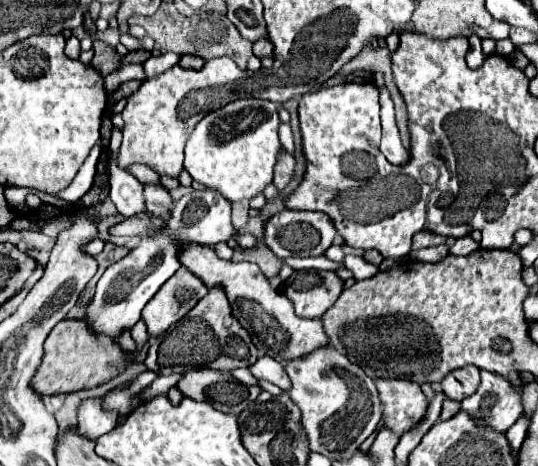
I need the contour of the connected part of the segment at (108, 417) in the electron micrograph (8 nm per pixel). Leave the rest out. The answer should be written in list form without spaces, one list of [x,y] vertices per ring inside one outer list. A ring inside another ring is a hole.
[[[101,396],[83,400],[79,408],[79,434],[83,434],[89,440],[97,440],[99,436],[111,432],[119,422],[119,416],[115,412],[105,412],[101,406]]]

